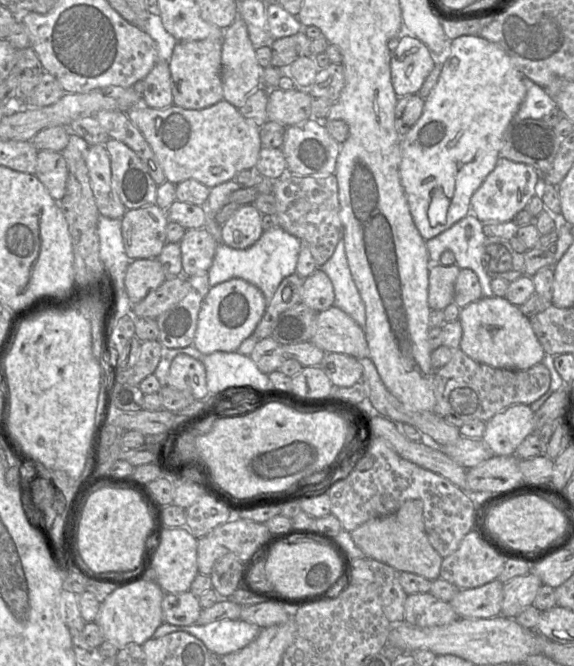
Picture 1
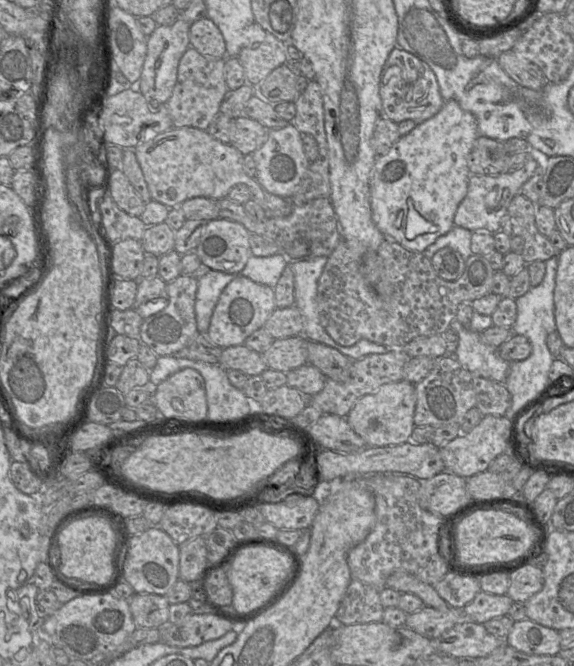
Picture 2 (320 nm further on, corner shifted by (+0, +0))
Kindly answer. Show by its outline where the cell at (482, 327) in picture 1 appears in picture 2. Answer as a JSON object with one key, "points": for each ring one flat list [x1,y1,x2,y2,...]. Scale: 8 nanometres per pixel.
{"points":[[456,319,450,326,458,334,458,345,454,353,457,361,476,376,504,383,510,363,501,358,498,347,485,344,480,338,481,333,471,331]]}

